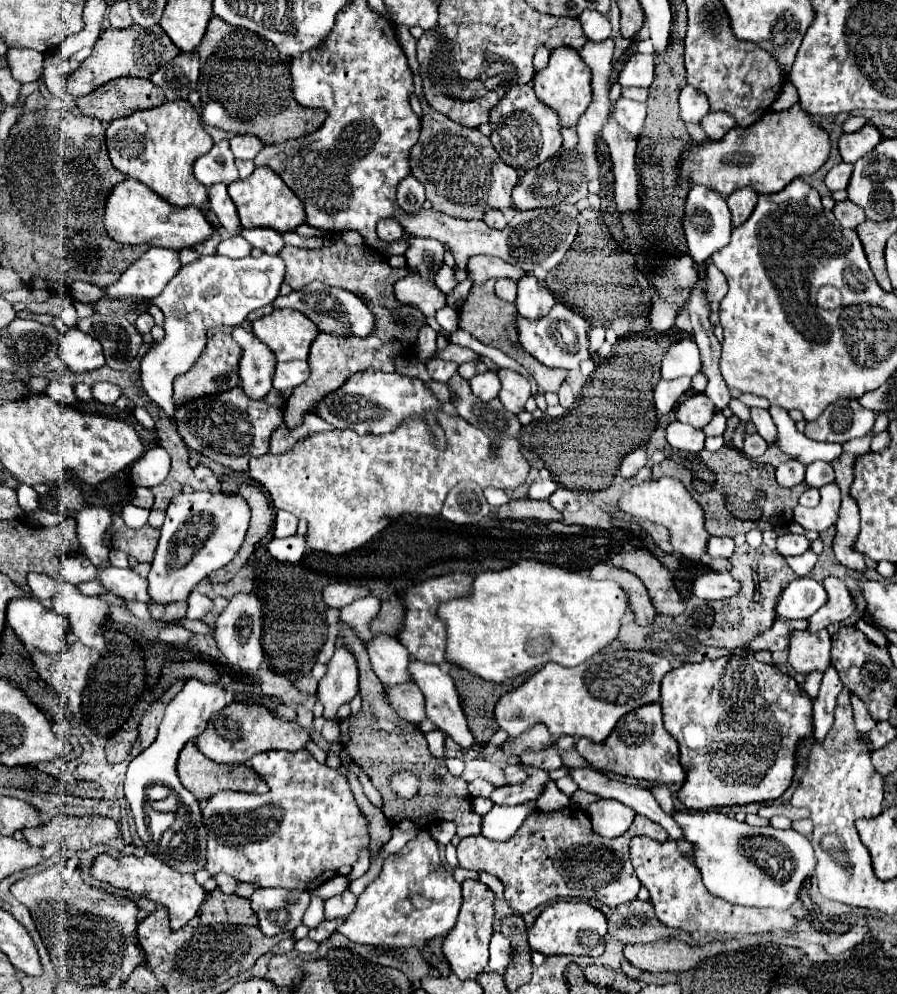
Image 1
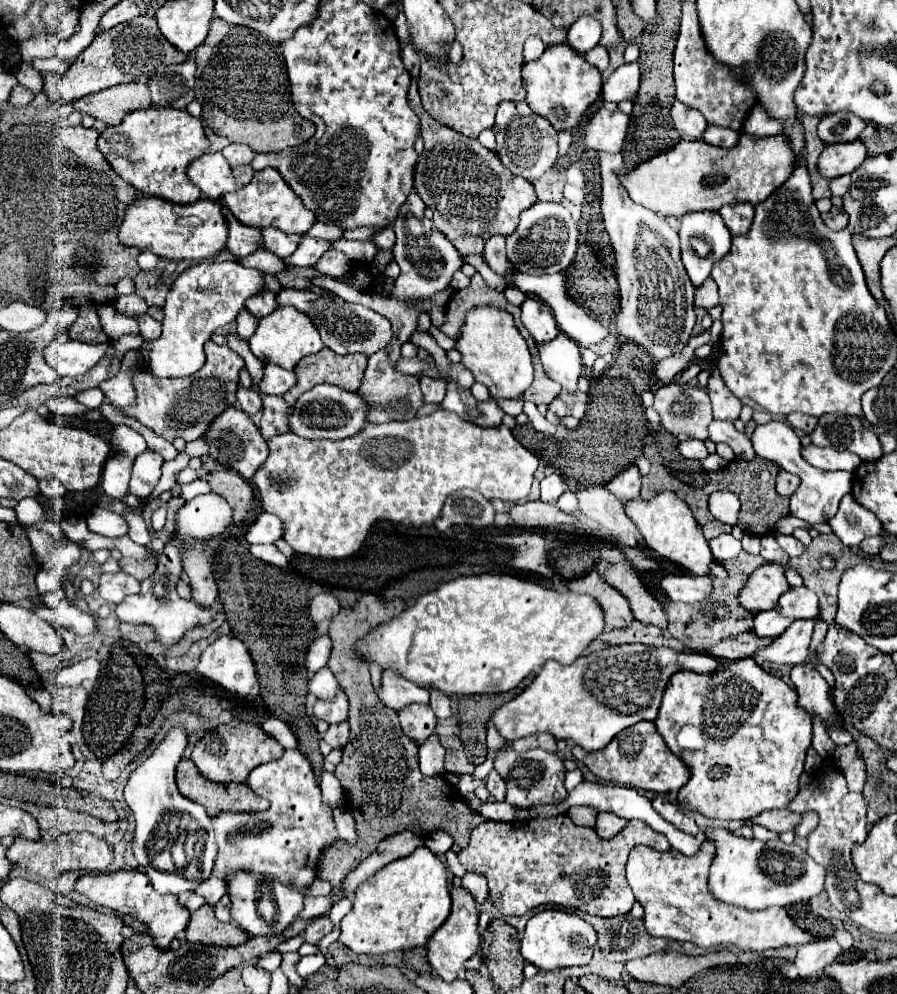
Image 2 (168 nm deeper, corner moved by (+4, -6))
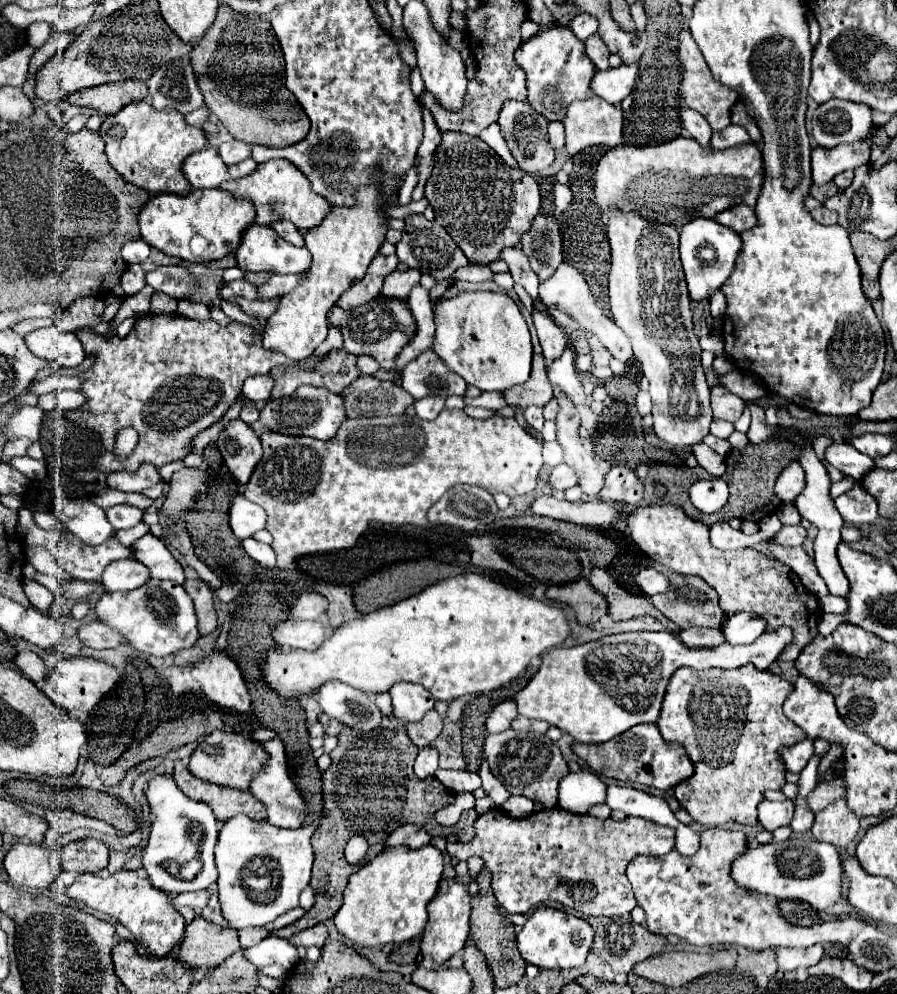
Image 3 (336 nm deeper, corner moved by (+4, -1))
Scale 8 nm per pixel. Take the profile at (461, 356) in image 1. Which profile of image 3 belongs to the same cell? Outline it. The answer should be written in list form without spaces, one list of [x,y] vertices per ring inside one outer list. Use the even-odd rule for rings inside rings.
[[[359,356],[359,358],[357,358],[357,368],[361,370],[361,374],[367,374],[367,376],[369,376],[369,374],[373,374],[373,372],[379,370],[377,366],[379,366],[379,364],[377,364],[371,356]]]

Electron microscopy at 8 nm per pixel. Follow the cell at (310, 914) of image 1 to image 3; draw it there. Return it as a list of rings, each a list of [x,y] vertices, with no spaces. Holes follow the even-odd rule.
[[[267,936],[259,944],[255,944],[251,948],[243,948],[243,956],[255,968],[277,964],[277,966],[283,966],[285,970],[289,970],[299,962],[297,948],[293,944],[289,944],[289,940],[279,938],[279,936]]]

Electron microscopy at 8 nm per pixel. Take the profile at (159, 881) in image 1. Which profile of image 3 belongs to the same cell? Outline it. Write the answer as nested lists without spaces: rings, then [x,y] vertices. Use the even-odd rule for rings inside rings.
[[[121,870],[107,878],[101,878],[99,874],[81,874],[77,882],[73,882],[65,890],[65,896],[83,902],[85,906],[121,922],[145,948],[145,952],[153,958],[165,958],[183,940],[185,932],[183,916],[167,900],[167,894],[159,892],[147,878],[141,878],[139,872]]]

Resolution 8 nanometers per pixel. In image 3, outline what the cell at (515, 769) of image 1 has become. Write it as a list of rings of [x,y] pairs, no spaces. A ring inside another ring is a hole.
[[[487,762],[481,764],[479,776],[481,776],[481,780],[483,780],[483,790],[485,790],[485,794],[495,802],[495,806],[501,806],[501,804],[511,796],[511,794],[505,790],[505,786],[491,774]]]

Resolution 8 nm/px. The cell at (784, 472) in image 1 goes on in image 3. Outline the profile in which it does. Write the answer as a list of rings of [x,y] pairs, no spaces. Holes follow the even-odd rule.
[[[791,462],[775,482],[775,494],[781,502],[793,502],[795,496],[805,488],[805,472],[799,462]]]

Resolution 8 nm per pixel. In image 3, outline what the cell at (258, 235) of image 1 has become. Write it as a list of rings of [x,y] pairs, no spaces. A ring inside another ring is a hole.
[[[275,222],[275,224],[271,224],[271,228],[273,228],[285,242],[289,242],[289,244],[293,244],[293,246],[303,246],[303,236],[301,236],[299,230],[295,228],[295,224],[291,224],[291,222]]]

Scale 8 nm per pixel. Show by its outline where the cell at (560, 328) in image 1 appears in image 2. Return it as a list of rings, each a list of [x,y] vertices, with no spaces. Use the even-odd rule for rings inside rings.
[[[559,331],[553,341],[547,341],[547,345],[537,345],[537,351],[547,377],[561,383],[569,391],[575,391],[577,379],[583,371],[579,345]]]

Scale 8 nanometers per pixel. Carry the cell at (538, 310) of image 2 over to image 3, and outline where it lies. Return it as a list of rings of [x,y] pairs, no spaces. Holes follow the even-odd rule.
[[[543,310],[533,312],[533,322],[535,322],[535,328],[537,328],[537,336],[539,336],[545,360],[547,362],[557,360],[563,354],[563,350],[567,348],[565,332],[559,326],[555,326],[551,316]]]

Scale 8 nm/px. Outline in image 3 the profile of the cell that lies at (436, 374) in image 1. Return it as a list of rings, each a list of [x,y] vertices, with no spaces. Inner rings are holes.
[[[425,396],[419,402],[413,404],[415,412],[419,418],[423,420],[435,420],[439,416],[439,412],[445,408],[445,398],[441,396]]]

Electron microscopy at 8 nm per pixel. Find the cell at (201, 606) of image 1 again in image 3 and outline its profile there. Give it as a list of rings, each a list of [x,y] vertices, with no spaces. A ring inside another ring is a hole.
[[[145,534],[133,544],[133,554],[137,560],[147,564],[151,570],[151,578],[155,580],[173,580],[177,584],[185,582],[185,574],[181,564],[169,552],[165,542],[153,534]]]

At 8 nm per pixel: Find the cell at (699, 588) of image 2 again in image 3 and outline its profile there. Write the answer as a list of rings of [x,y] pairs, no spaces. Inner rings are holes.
[[[643,568],[641,572],[637,572],[633,576],[635,584],[641,588],[641,592],[645,596],[653,596],[653,594],[659,594],[659,592],[665,592],[669,590],[669,578],[653,568]]]

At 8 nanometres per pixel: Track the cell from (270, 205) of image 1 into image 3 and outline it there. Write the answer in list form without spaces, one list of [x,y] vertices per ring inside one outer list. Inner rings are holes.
[[[269,160],[257,166],[257,170],[249,176],[227,180],[221,184],[223,190],[231,192],[233,196],[245,196],[255,204],[257,218],[255,222],[259,226],[273,224],[277,220],[289,220],[299,230],[311,230],[321,224],[323,216],[331,210],[331,204],[327,198],[313,192],[311,182],[307,182],[307,176],[299,174],[299,168],[295,168],[289,160]]]

